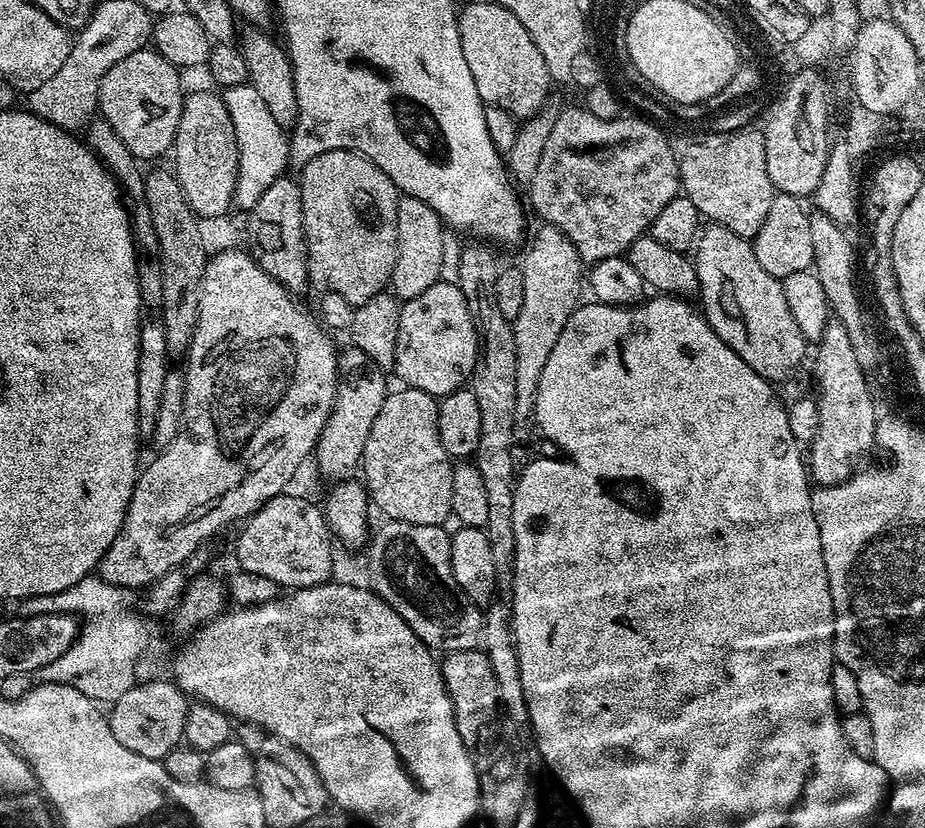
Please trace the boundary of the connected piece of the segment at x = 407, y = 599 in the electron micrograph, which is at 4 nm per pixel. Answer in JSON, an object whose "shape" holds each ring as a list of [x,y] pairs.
{"shape":[[[388,520],[377,532],[375,529],[366,548],[371,591],[382,597],[406,621],[410,630],[414,630],[414,634],[418,634],[421,642],[436,654],[447,654],[477,647],[478,629],[482,624],[481,609],[465,600],[460,589],[452,580],[451,545],[451,535],[441,525],[414,526],[410,522]]]}

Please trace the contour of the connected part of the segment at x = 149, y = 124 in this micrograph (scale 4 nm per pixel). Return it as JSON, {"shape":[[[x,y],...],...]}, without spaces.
{"shape":[[[147,46],[122,58],[106,70],[101,79],[97,94],[99,115],[114,126],[114,134],[126,142],[126,150],[130,150],[137,161],[156,160],[167,152],[169,155],[175,145],[186,95],[186,88],[180,85],[180,76],[181,69],[175,68],[162,53]]]}

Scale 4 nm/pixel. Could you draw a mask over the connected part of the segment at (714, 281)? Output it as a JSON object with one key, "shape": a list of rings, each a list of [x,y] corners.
{"shape":[[[709,223],[701,231],[694,245],[694,263],[698,274],[699,303],[702,315],[707,320],[714,334],[750,366],[757,374],[769,382],[788,380],[796,372],[796,367],[804,360],[804,351],[809,351],[809,341],[805,340],[802,330],[798,330],[798,322],[794,322],[794,314],[790,314],[790,305],[786,302],[786,290],[783,283],[774,274],[766,274],[762,270],[758,258],[754,254],[751,243],[738,234],[726,230],[721,224]]]}

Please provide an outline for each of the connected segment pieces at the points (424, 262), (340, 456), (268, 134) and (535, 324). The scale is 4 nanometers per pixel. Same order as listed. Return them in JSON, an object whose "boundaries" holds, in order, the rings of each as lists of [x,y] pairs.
{"boundaries":[[[[401,195],[398,202],[398,226],[396,227],[396,261],[390,281],[390,291],[403,302],[418,298],[422,290],[430,290],[440,279],[444,268],[444,232],[446,225],[426,202],[413,196]]],[[[348,346],[345,352],[343,349],[339,353],[338,363],[340,383],[336,385],[336,401],[326,418],[326,426],[322,426],[322,434],[316,440],[314,453],[314,461],[328,482],[351,477],[355,473],[352,471],[361,467],[370,426],[374,426],[374,418],[378,418],[378,410],[382,410],[382,402],[390,391],[388,380],[384,377],[387,376],[385,369],[377,366],[366,350]]],[[[252,83],[239,84],[223,89],[224,105],[230,110],[230,120],[234,122],[234,132],[238,138],[238,178],[236,179],[235,203],[241,209],[250,210],[262,194],[278,177],[285,175],[287,164],[290,164],[290,136],[286,128],[274,120],[266,106],[265,99],[255,90]]],[[[548,226],[544,230],[542,254],[532,254],[524,262],[526,286],[522,290],[522,310],[518,310],[518,318],[512,321],[510,335],[510,347],[514,351],[514,386],[517,390],[513,434],[520,442],[534,432],[536,395],[540,375],[542,370],[546,370],[546,358],[550,358],[554,342],[558,342],[566,322],[582,300],[582,261],[578,250],[559,229]]]]}

